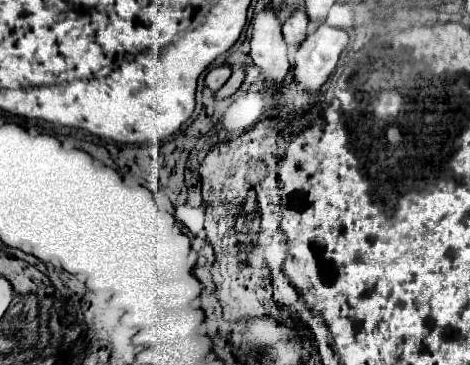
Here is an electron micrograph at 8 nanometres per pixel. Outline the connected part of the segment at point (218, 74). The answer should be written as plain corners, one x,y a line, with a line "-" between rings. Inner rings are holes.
229,66
211,68
207,72
207,76
205,76
205,84
207,84
207,88
211,88
215,92
215,90
219,90
229,80
229,76
231,76
231,68

